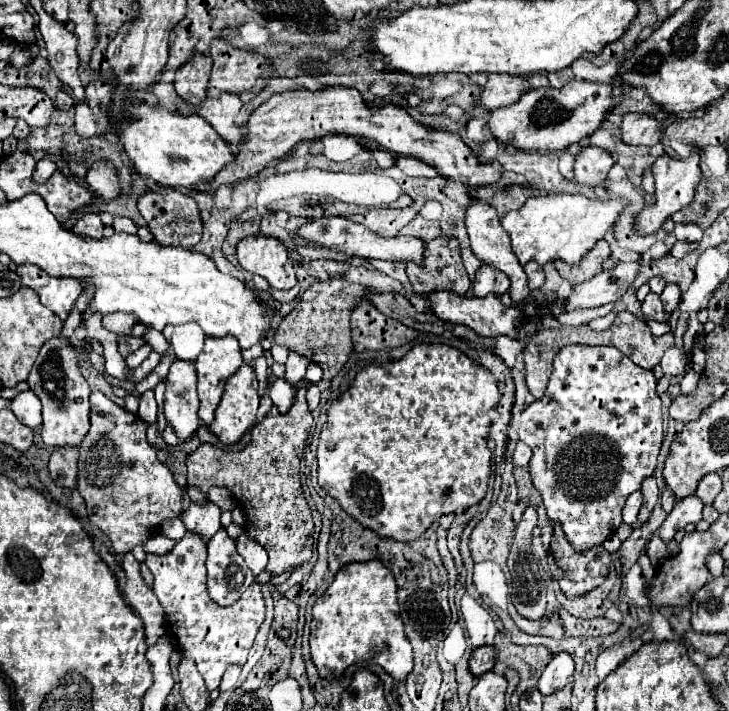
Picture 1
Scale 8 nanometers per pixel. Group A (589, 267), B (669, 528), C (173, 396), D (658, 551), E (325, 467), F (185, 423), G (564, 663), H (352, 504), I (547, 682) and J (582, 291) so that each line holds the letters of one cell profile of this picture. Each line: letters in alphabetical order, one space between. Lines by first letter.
A
B
C F
D
E H
G I
J

